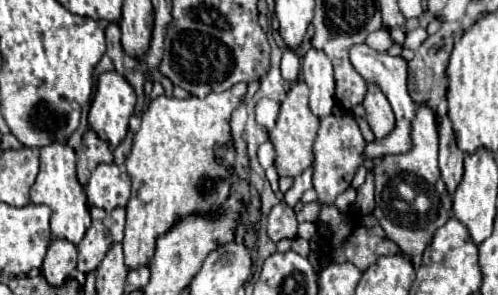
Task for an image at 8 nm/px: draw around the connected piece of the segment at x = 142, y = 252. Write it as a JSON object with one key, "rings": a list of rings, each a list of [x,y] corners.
{"rings":[[[235,84],[233,88],[215,94],[209,92],[205,98],[189,96],[189,98],[169,98],[159,96],[151,100],[149,110],[141,116],[141,128],[135,134],[131,154],[127,156],[127,172],[133,182],[131,198],[127,204],[127,224],[125,224],[125,238],[123,238],[123,252],[125,252],[125,266],[129,270],[137,270],[147,266],[155,252],[155,242],[163,234],[167,234],[179,220],[185,216],[203,216],[203,218],[219,218],[223,214],[223,206],[231,196],[235,174],[231,168],[221,166],[215,162],[215,144],[229,148],[233,142],[231,134],[231,114],[241,106],[247,92],[247,84]]]}

